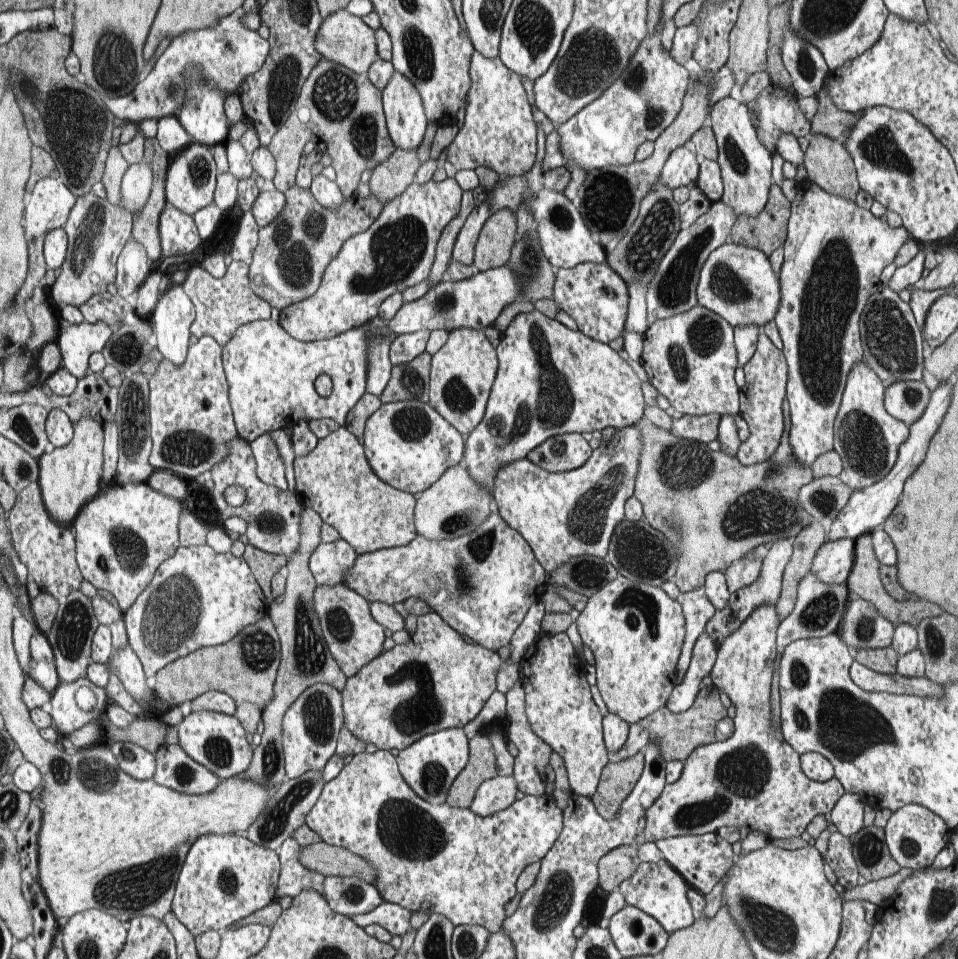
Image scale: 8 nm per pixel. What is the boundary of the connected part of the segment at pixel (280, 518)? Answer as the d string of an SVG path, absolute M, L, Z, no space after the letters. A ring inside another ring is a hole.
M236 436L230 442L230 450L226 458L210 471L214 482L212 501L224 521L230 517L238 517L246 522L245 534L252 546L267 553L292 556L298 550L300 542L300 513L303 509L301 502L291 489L283 491L266 484L258 476L256 467L250 443ZM234 484L244 487L246 491L246 499L238 507L229 505L224 498L224 490Z

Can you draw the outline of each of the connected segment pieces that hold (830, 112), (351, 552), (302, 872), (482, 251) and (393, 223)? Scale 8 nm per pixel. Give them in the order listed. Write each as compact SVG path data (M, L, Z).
M826 82L819 90L817 100L819 101L818 112L811 120L811 134L822 134L832 140L844 142L852 126L860 118L860 113L852 114L838 110L826 90Z
M344 539L321 542L306 560L318 586L342 583L354 564L357 552Z
M293 836L284 841L279 851L280 860L283 861L283 874L280 875L278 890L272 903L279 902L283 896L298 896L300 892L304 892L304 888L324 892L327 878L323 873L312 872L300 864L300 845Z
M502 208L484 223L474 248L472 267L477 272L503 267L511 259L511 248L518 234L516 213Z
M447 177L442 182L430 179L426 184L412 183L400 196L387 202L382 214L367 231L352 236L343 244L342 250L327 267L322 286L314 295L279 311L279 323L296 340L312 342L334 338L370 322L377 316L380 304L388 296L407 291L408 288L415 287L416 284L429 278L432 267L435 266L439 240L443 231L462 210L462 198L463 190L458 181L452 177Z

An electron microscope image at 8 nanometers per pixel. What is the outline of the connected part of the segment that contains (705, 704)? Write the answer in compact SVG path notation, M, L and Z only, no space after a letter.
M714 686L700 688L694 704L680 714L674 714L667 706L659 708L652 716L642 718L640 726L644 726L650 732L649 742L658 742L658 750L666 762L684 762L690 758L690 754L695 748L710 744L716 741L714 738L714 726L720 718L726 717L726 710L720 704L718 690Z

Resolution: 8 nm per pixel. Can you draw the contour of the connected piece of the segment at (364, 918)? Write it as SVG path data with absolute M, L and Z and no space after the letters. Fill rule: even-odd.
M384 901L374 911L352 916L351 919L363 929L371 924L382 926L391 935L403 937L410 930L411 912L399 904Z

